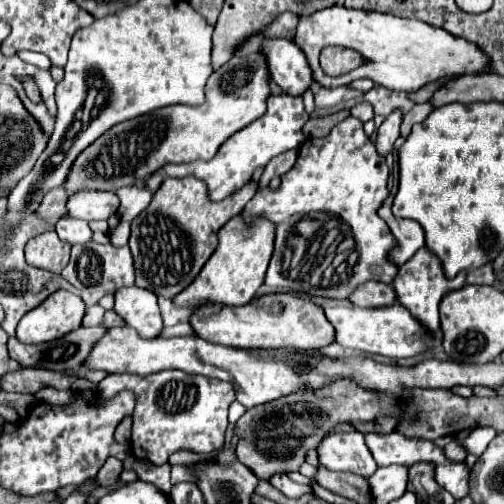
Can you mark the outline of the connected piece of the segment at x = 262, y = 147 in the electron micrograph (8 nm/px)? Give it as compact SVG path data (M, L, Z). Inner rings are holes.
M289 94L269 96L267 112L257 118L253 124L245 126L241 132L235 132L215 154L213 160L207 162L189 162L189 164L167 164L163 170L167 176L187 176L193 174L209 186L211 200L223 200L237 192L245 182L251 180L257 166L267 166L267 162L291 148L299 148L305 140L303 124L309 120L309 114L303 108L303 98L293 98Z

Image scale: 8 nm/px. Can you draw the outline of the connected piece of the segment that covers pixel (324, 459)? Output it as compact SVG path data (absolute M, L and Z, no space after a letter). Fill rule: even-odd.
M357 430L333 432L317 446L319 462L333 472L353 472L369 478L375 472L375 460L365 444L365 436Z

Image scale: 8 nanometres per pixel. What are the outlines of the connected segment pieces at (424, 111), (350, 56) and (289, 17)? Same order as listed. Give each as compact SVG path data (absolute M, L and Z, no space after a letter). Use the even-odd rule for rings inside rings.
M425 102L425 104L415 104L415 106L411 108L411 112L409 112L409 114L403 118L403 122L401 122L401 136L409 136L411 126L417 124L417 122L423 122L431 112L433 112L433 104L429 104L429 102Z
M333 46L331 50L329 47L325 47L321 50L319 60L321 60L323 72L329 76L345 74L345 72L363 64L363 58L358 52L341 46Z
M285 12L281 16L277 16L265 30L265 38L293 38L293 32L295 32L295 24L297 24L299 16L297 14L291 14L291 12Z

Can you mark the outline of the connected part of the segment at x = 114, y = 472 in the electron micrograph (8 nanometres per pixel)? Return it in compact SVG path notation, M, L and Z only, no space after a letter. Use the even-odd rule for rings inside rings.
M109 458L103 468L97 472L97 476L93 478L99 486L109 486L113 482L119 480L119 474L123 472L123 462L121 460L115 460L115 458Z

